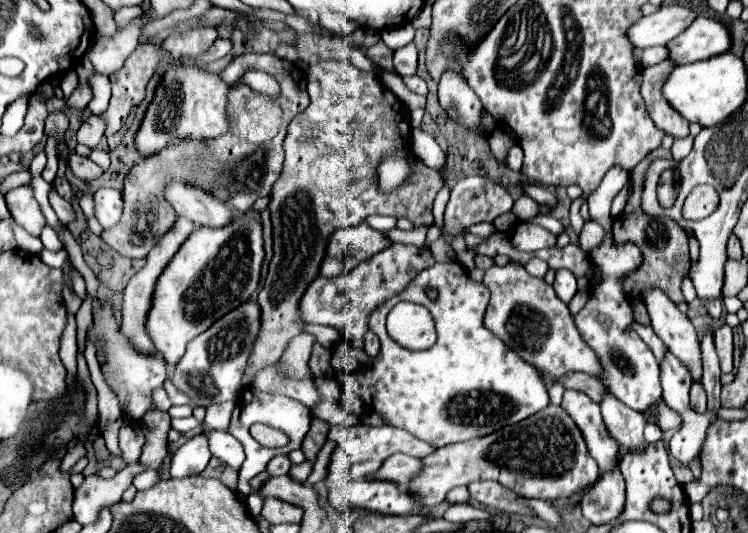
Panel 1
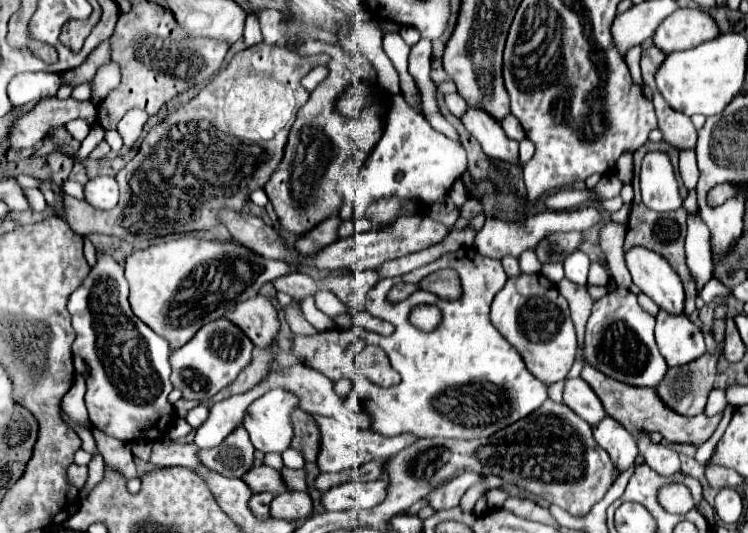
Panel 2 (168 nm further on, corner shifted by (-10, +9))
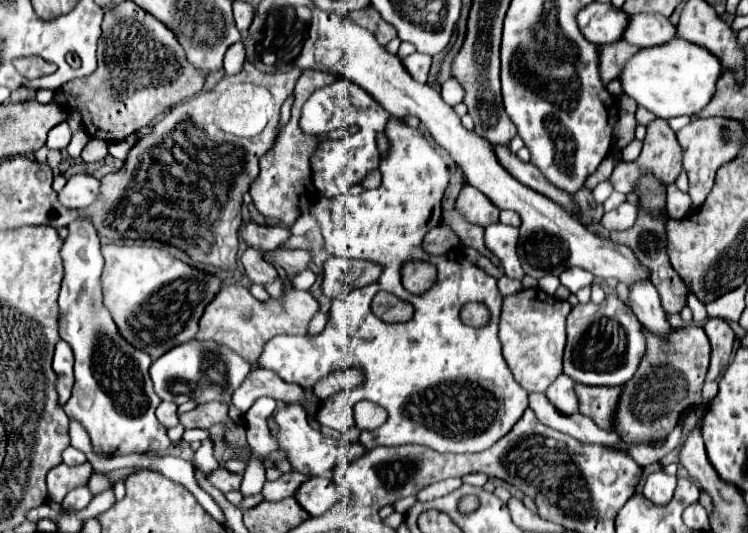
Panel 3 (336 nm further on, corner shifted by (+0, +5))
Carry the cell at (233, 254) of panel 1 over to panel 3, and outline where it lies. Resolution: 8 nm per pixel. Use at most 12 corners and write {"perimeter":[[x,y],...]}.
{"perimeter":[[102,245],[104,305],[154,361],[196,335],[218,277]]}

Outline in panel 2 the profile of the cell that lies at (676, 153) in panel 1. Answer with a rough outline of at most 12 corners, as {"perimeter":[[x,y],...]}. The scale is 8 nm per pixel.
{"perimeter":[[680,151],[680,177],[692,191],[698,181],[696,151]]}

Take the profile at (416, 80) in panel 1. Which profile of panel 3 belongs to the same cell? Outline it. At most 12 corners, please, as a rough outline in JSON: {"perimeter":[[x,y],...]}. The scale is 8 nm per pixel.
{"perimeter":[[451,77],[441,85],[450,105],[464,99],[464,87]]}

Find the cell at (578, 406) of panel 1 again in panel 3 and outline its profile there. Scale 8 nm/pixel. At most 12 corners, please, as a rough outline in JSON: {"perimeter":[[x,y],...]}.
{"perimeter":[[558,375],[546,389],[550,403],[570,415],[578,411],[574,381]]}

